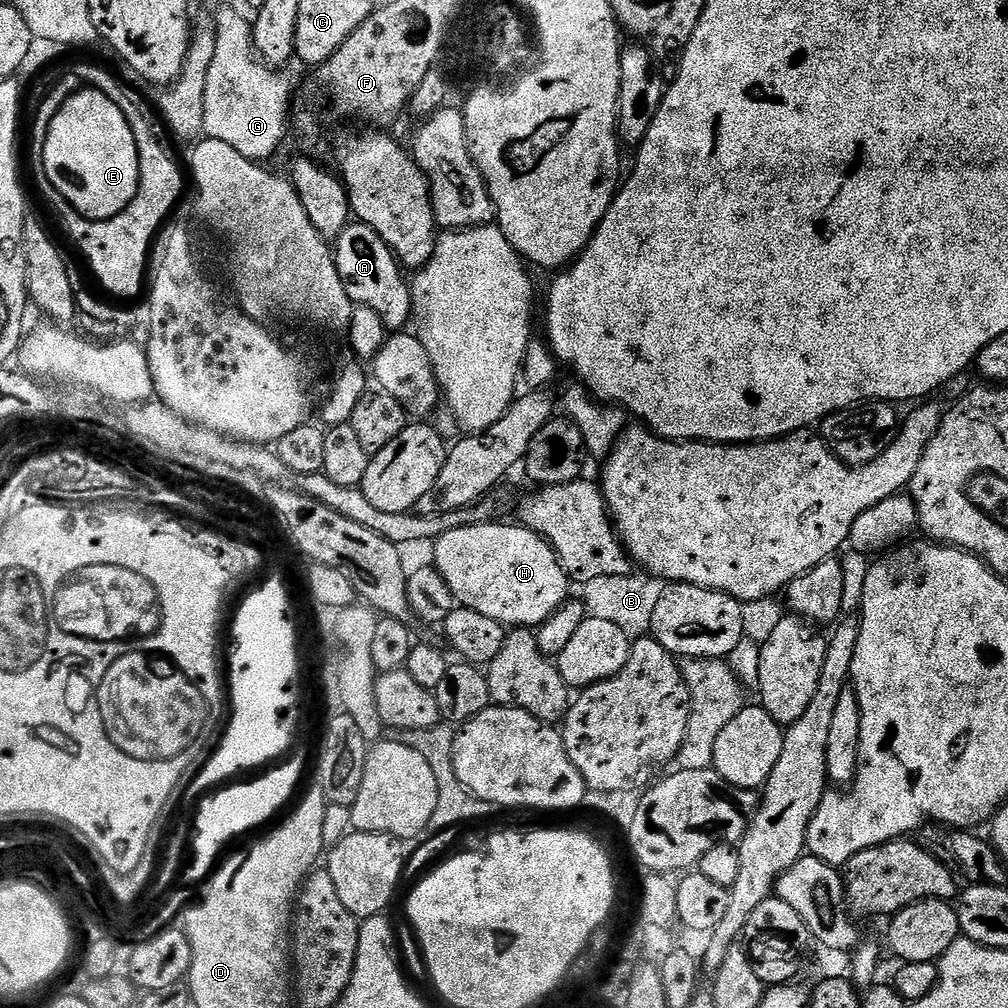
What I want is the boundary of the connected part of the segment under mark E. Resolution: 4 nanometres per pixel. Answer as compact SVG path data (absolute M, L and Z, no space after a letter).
M82 87L80 91L66 98L65 104L54 114L53 120L48 125L42 161L45 172L49 176L50 182L57 188L58 193L62 194L62 198L66 202L70 202L73 208L85 220L109 220L110 218L114 218L122 210L126 210L126 206L130 206L130 202L138 194L138 186L140 185L140 159L138 158L138 146L134 138L134 130L130 130L130 122L126 122L126 114L122 114L122 110L118 110L118 106L114 106L114 102L110 102L110 98L106 98L106 94L102 94L93 88Z

